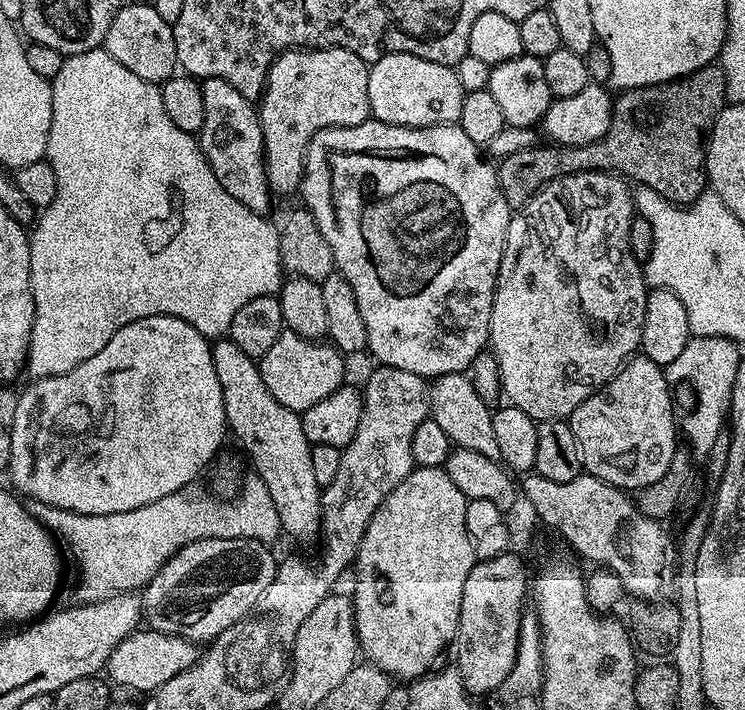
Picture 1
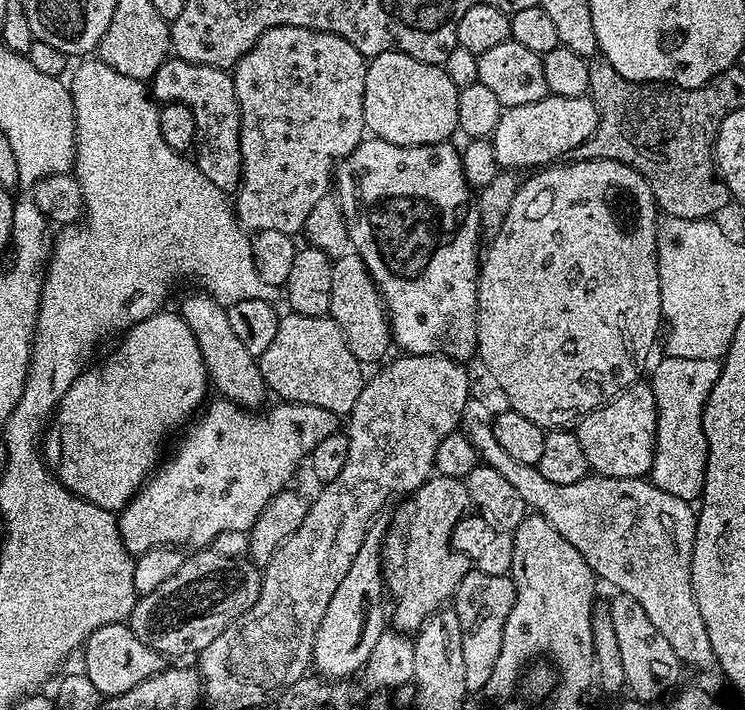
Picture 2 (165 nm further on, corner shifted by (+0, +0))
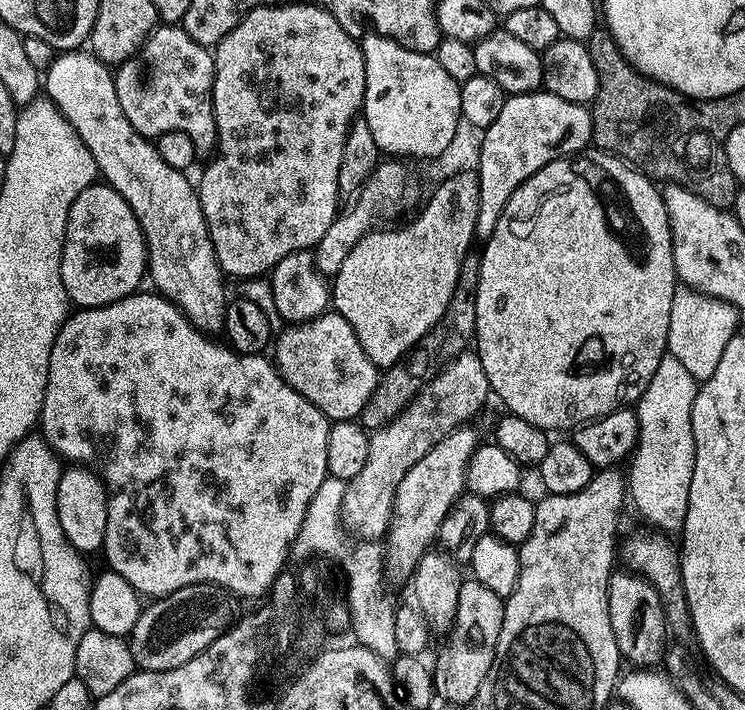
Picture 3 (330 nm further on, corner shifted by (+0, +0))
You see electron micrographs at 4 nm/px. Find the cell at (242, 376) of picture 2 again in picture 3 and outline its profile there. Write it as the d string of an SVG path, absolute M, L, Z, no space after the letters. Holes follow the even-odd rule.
M68 50L57 55L51 66L47 68L42 80L47 97L63 113L70 124L76 128L78 138L90 150L96 163L97 173L102 177L103 183L109 184L134 210L134 218L138 218L138 226L144 235L144 246L148 253L146 265L147 275L152 276L151 287L159 295L175 304L184 317L192 325L205 334L218 334L224 332L224 310L226 295L224 296L225 273L221 272L220 264L216 261L212 239L208 236L206 218L202 214L200 193L187 180L185 173L179 168L169 166L162 162L162 154L158 154L155 143L149 137L138 134L134 126L130 126L130 118L122 114L122 102L118 102L118 90L113 69L103 64L98 57L84 50Z

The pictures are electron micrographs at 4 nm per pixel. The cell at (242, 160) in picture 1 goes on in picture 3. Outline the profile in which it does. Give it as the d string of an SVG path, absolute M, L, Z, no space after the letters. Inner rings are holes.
M182 26L157 27L140 51L131 60L124 61L115 69L118 102L122 102L122 114L130 118L130 126L134 126L138 134L149 138L161 136L163 132L170 130L182 130L182 134L190 134L190 142L194 142L197 157L211 157L218 148L216 119L212 105L215 69L213 53L205 45L194 42Z

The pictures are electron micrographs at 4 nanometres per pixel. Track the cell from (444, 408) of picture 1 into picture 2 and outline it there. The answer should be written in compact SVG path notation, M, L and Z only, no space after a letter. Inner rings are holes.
M475 406L465 408L462 432L474 446L477 457L485 465L498 470L498 474L502 474L502 478L506 478L506 482L510 482L510 486L514 486L514 490L522 494L522 502L526 502L533 513L550 522L550 526L554 526L554 530L558 530L558 534L562 534L562 538L566 538L566 542L570 542L570 546L574 546L574 550L578 550L578 554L586 558L593 573L603 583L605 580L616 587L617 593L633 596L638 598L638 602L642 602L642 610L646 610L650 622L654 622L654 627L658 629L658 634L662 634L662 638L670 642L681 665L688 667L689 664L700 671L699 687L705 692L719 693L720 684L722 685L720 664L716 661L714 646L710 646L710 634L706 630L706 622L702 622L702 610L698 610L692 585L692 555L697 518L693 505L687 500L674 498L672 494L658 490L655 484L644 478L627 480L589 474L570 486L558 486L558 482L542 478L539 467L510 458L510 454L502 450L498 438L494 438L492 420L486 418L485 413Z

